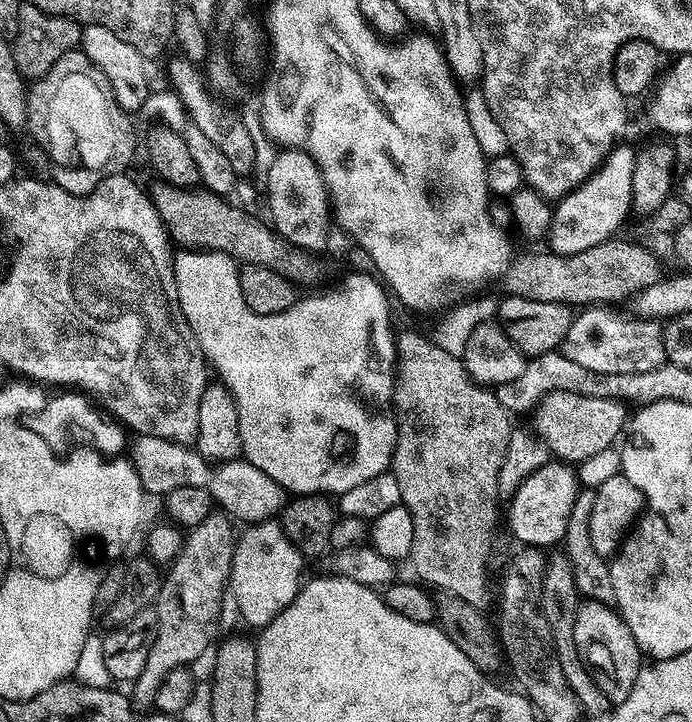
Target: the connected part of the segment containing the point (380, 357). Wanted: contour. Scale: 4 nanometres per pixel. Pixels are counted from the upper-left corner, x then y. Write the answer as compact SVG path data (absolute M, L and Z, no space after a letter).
M188 258L188 259L185 259L185 260L184 260L184 261L183 261L183 263L181 263L181 266L180 266L180 277L179 277L179 278L178 278L178 286L177 286L177 287L176 287L176 289L177 289L177 290L178 290L178 302L179 302L179 303L180 303L180 309L181 309L181 310L182 310L182 314L183 314L183 315L184 315L184 317L185 317L185 318L186 318L186 322L187 322L187 323L188 323L188 325L189 325L189 326L190 326L190 330L191 330L191 331L192 331L192 333L193 333L193 334L194 334L194 338L195 338L195 339L196 339L196 341L197 341L197 342L198 342L198 346L199 346L199 347L200 347L200 349L201 349L201 350L202 350L202 354L203 354L203 355L204 355L204 359L205 359L205 361L207 361L207 363L208 363L208 364L209 364L209 365L210 365L210 368L211 368L211 371L212 371L212 372L213 372L213 373L215 373L215 375L216 375L216 372L217 372L217 374L218 374L218 375L220 375L220 376L217 376L217 377L218 377L218 380L219 380L219 383L221 383L221 384L223 384L223 385L224 385L224 389L226 389L226 391L227 391L227 392L229 392L229 394L231 394L231 395L232 395L232 397L233 397L233 398L234 398L234 402L235 402L235 403L236 403L236 405L237 405L237 406L238 406L238 426L239 426L239 427L240 427L240 433L241 433L241 434L242 434L242 446L243 446L243 447L244 447L244 450L243 450L243 453L242 453L242 456L243 456L243 459L245 459L245 460L247 460L247 461L248 461L248 463L250 463L250 464L253 464L253 465L254 465L254 466L258 466L258 467L259 467L259 468L262 468L262 469L265 469L265 470L276 470L276 469L272 469L272 468L281 468L281 472L278 472L278 479L279 479L279 481L280 481L280 483L281 483L281 484L283 484L283 485L284 485L284 487L285 487L285 489L288 489L288 490L292 490L292 487L294 487L294 486L295 486L295 484L297 484L297 486L298 486L298 487L300 487L300 490L308 490L308 489L311 489L311 488L308 488L308 487L310 487L310 486L311 486L311 484L312 484L312 468L320 468L320 488L319 488L319 491L320 491L320 492L321 492L321 493L324 493L324 494L339 494L339 493L342 493L342 492L345 492L345 491L346 491L346 490L354 490L354 486L362 486L362 482L370 482L370 478L374 478L374 477L375 477L375 476L377 476L377 475L378 475L378 474L382 474L382 473L383 473L383 472L387 472L387 471L389 471L389 469L391 469L391 467L392 467L392 455L393 455L393 454L394 454L394 450L395 450L395 449L396 449L396 413L395 413L395 411L394 411L394 405L393 405L393 403L392 403L392 389L393 389L393 387L394 387L394 385L395 385L395 383L396 383L396 336L395 336L395 335L394 335L394 331L393 331L393 332L392 332L392 320L391 320L391 318L390 318L390 317L388 317L388 296L389 296L389 293L388 293L388 292L387 292L387 291L386 291L386 288L385 288L385 292L386 292L386 293L384 293L384 288L383 288L383 286L382 286L382 285L380 285L380 284L379 284L379 282L378 282L378 281L376 281L376 280L372 280L372 278L365 278L365 279L364 279L364 281L363 281L363 282L361 282L361 283L360 283L360 284L354 284L354 285L349 285L349 286L348 286L348 287L346 287L346 288L344 288L344 289L343 289L343 290L330 290L330 291L327 291L327 292L324 292L324 293L321 293L321 294L312 294L312 295L309 295L309 296L312 296L312 297L310 297L310 298L309 298L309 300L304 300L304 298L300 298L300 299L297 299L297 301L296 301L296 303L295 303L295 304L291 304L291 305L290 305L290 306L289 306L289 308L287 308L287 309L286 309L286 310L282 310L282 311L281 311L281 312L279 312L279 313L278 313L278 314L258 314L258 313L257 313L257 312L255 312L255 311L254 311L254 310L250 310L250 306L246 306L246 298L242 298L242 286L238 286L238 282L237 282L237 281L236 281L236 277L235 277L235 275L234 275L234 265L233 265L233 263L232 263L232 261L230 261L230 260L197 260L197 259L195 259L195 258Z

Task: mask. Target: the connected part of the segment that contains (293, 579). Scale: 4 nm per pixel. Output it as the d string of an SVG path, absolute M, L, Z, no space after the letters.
M275 519L247 525L237 537L228 590L245 622L263 628L296 597L304 557Z

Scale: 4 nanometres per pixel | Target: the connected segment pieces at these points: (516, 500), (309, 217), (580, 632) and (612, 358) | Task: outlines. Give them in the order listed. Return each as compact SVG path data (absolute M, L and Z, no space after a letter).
M550 462L530 474L530 478L516 492L512 500L514 504L510 520L521 545L559 545L563 541L570 522L570 512L574 510L576 496L582 487L581 481L576 481L576 471L577 469L567 462Z
M305 152L275 156L264 182L268 190L268 215L281 232L309 247L323 247L330 243L332 207L321 172L311 156Z
M585 599L576 610L572 637L584 663L599 677L602 690L606 690L613 705L621 704L632 693L642 667L642 653L634 634L630 634L630 626L611 603Z
M588 306L581 312L584 312L581 316L573 315L572 325L562 343L564 356L570 358L570 362L578 362L578 366L586 366L586 370L594 370L598 374L642 374L665 364L664 329L657 321L643 318L623 320L606 306Z

